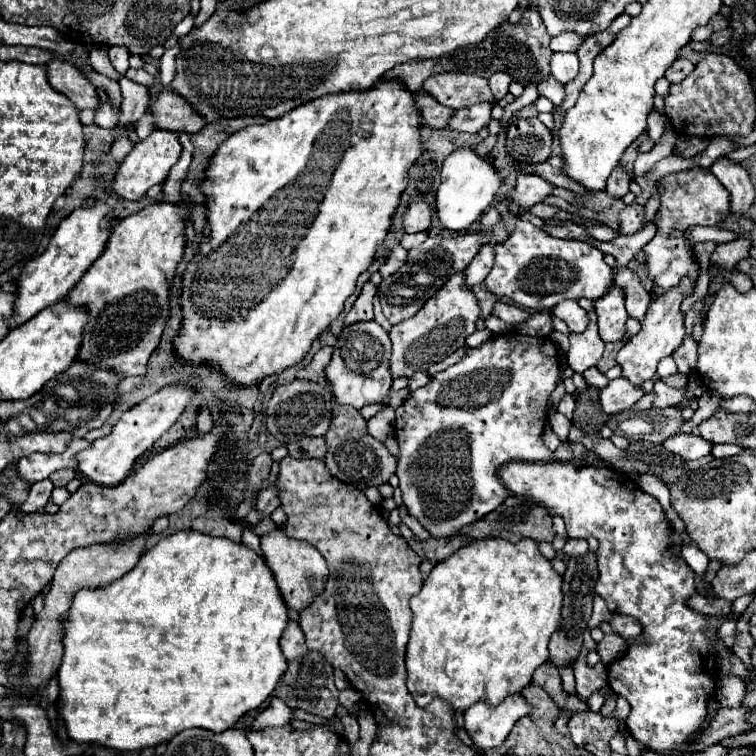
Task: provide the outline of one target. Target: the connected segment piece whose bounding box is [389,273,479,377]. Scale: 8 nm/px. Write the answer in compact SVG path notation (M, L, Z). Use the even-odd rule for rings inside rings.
M463 273L453 275L439 289L439 293L419 309L415 317L391 327L389 337L393 343L393 355L389 361L389 371L393 377L411 377L417 371L427 371L431 365L443 361L463 347L467 335L477 331L475 323L479 319L479 305L475 293L465 287L463 281Z

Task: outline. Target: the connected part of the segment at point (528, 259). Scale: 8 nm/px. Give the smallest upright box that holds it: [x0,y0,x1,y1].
[483,219,613,311]

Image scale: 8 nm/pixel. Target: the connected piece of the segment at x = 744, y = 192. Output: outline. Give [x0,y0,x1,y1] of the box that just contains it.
[711,157,755,215]

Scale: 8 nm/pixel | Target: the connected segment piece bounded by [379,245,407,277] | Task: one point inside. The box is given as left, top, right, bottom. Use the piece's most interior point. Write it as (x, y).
(396, 260)

